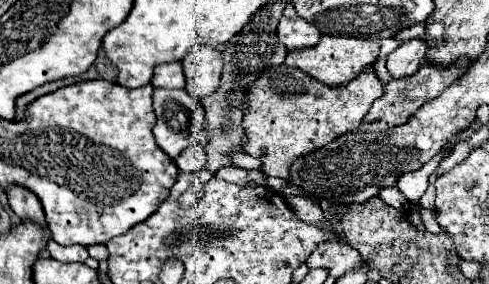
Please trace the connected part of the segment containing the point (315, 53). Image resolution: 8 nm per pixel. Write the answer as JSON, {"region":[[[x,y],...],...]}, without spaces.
{"region":[[[323,35],[315,47],[301,49],[301,51],[289,51],[285,65],[301,69],[303,73],[311,75],[313,79],[335,87],[335,85],[347,83],[349,79],[359,75],[367,65],[373,65],[379,55],[379,47],[381,47],[381,43],[377,39],[357,39],[357,37],[347,39],[347,37]]]}

